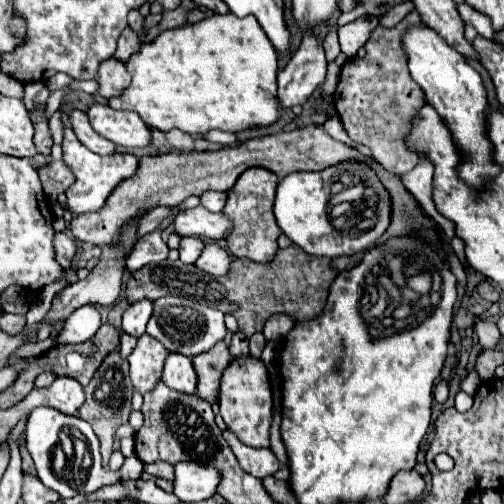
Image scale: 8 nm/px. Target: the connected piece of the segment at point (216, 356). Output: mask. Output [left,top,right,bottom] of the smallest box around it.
[193,342,233,404]

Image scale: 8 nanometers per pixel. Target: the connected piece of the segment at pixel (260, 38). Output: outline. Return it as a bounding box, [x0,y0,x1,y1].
[109,14,279,136]

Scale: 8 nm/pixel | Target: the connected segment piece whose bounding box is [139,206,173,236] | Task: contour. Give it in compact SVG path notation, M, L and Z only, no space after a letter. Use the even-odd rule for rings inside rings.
M159 206L159 208L151 208L151 212L147 212L145 216L141 216L139 220L139 236L153 232L155 228L159 228L159 224L169 218L173 212L173 206Z

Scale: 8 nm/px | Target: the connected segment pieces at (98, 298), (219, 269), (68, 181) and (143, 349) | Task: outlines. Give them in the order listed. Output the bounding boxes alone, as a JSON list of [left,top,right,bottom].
[[37,244,125,330],[195,242,231,276],[39,160,75,200],[129,336,167,392]]

